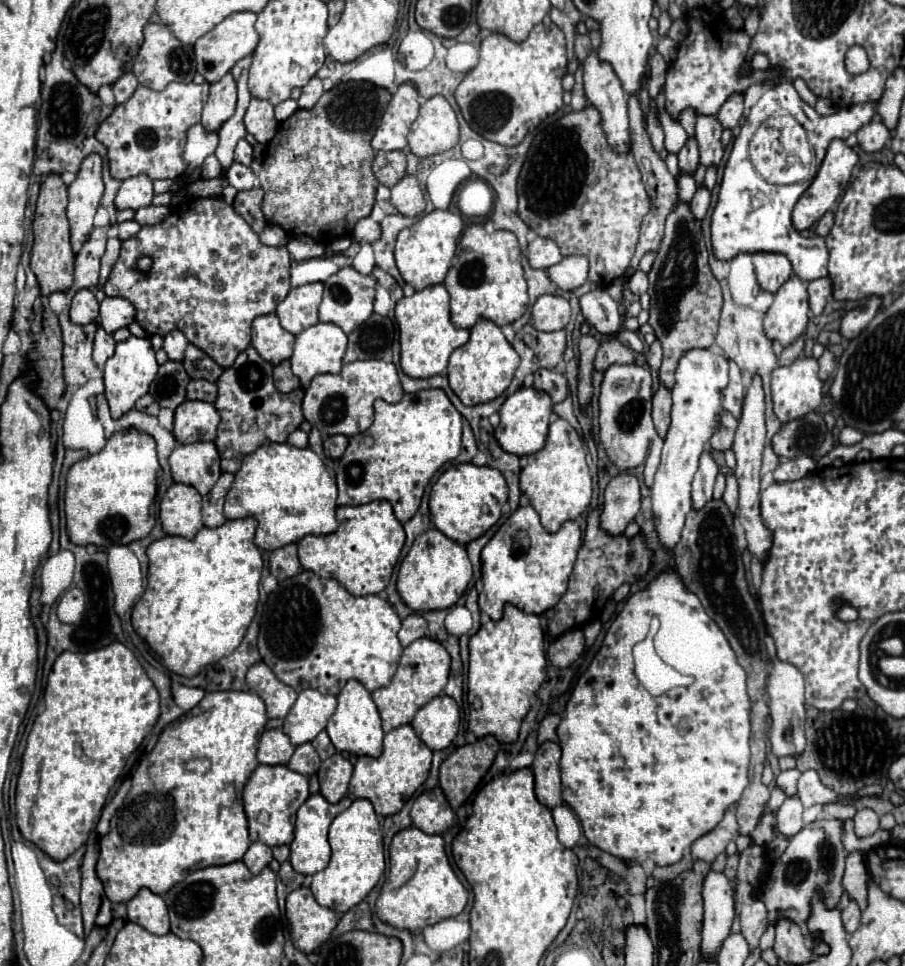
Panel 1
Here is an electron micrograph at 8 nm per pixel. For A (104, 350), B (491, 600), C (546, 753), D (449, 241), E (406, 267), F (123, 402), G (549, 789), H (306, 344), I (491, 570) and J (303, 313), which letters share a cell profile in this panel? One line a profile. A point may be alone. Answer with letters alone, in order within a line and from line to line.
A
B I
C G
D E
F
H
J

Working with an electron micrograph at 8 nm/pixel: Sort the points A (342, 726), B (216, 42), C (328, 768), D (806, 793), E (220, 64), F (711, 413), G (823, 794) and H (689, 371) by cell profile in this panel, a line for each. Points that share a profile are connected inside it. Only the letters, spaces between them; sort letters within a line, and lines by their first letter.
A
B E
C
D G
F H

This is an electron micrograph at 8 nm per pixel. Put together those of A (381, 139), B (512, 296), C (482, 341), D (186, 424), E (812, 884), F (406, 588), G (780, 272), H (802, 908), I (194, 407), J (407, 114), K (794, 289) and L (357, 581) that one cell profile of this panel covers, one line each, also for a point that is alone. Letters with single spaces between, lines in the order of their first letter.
A J
B
C
D I
E H
F
G
K
L

